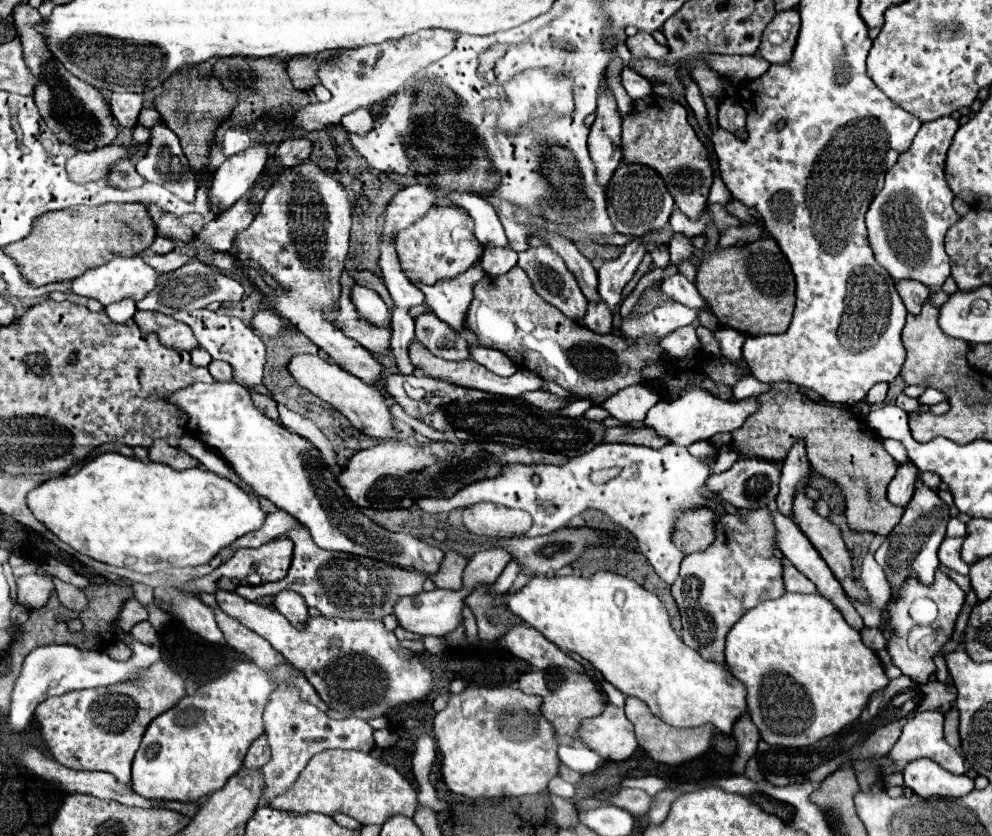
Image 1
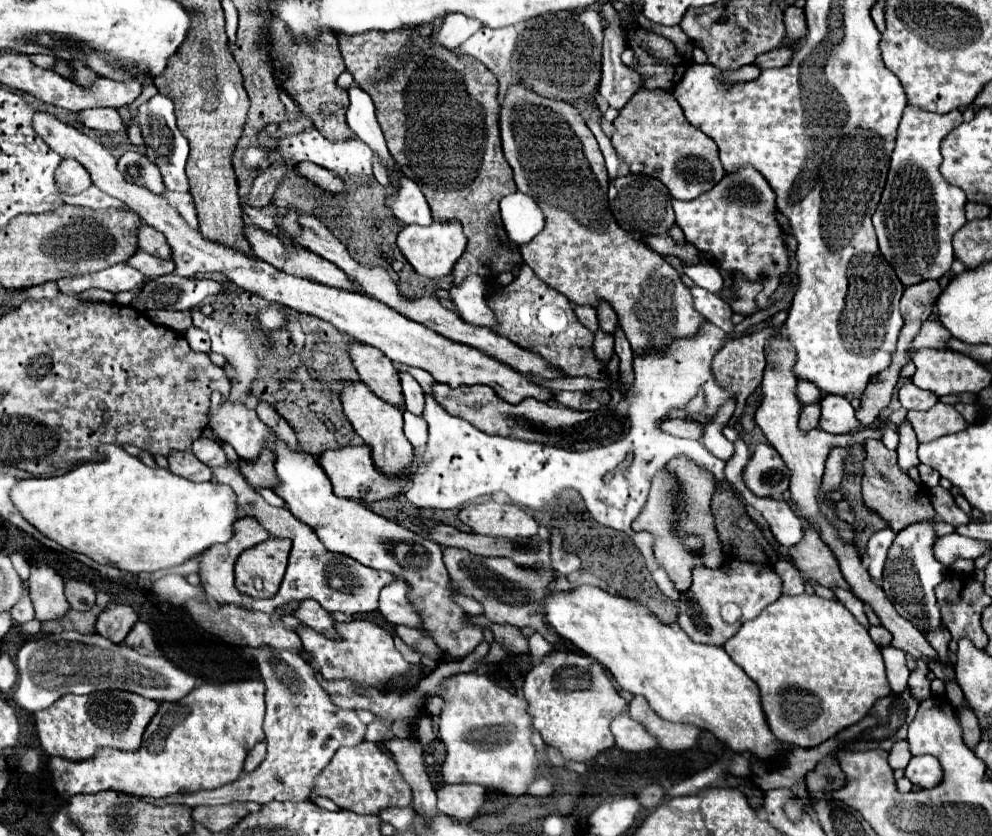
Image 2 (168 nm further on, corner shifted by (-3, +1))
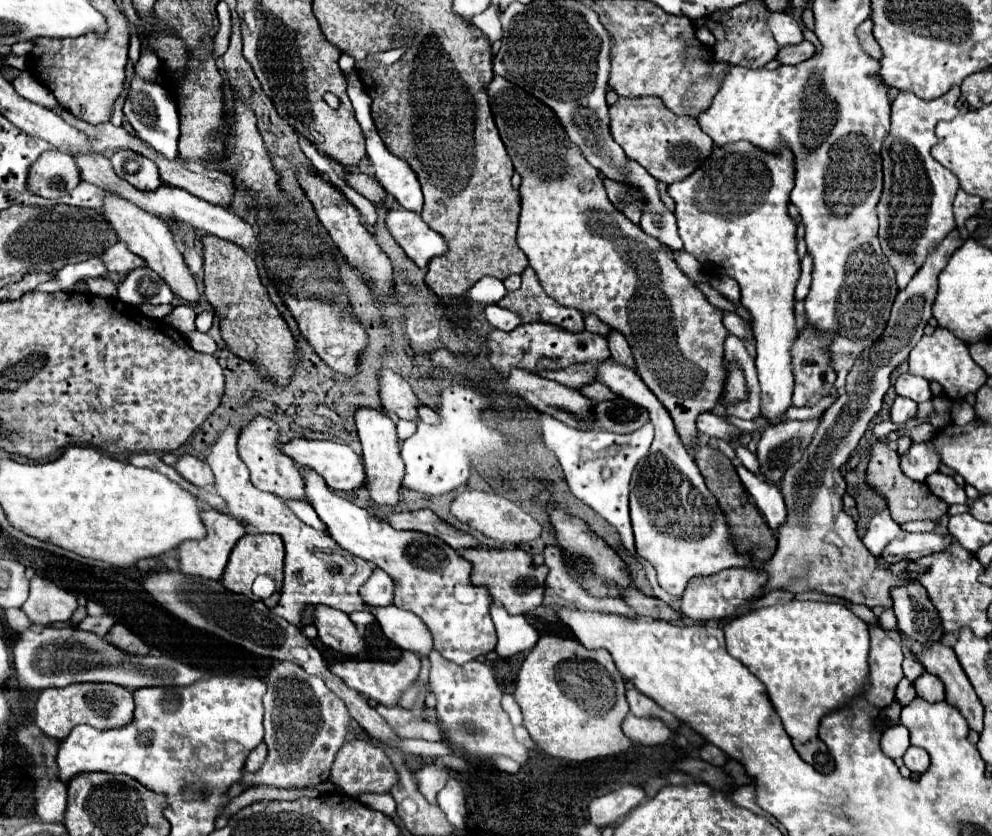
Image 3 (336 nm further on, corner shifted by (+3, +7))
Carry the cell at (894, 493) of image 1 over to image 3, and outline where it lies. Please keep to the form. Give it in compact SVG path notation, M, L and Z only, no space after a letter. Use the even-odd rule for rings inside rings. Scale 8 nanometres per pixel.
M897 396L893 406L891 406L891 420L897 424L897 426L903 426L905 422L909 422L917 412L917 404L909 398L901 398Z

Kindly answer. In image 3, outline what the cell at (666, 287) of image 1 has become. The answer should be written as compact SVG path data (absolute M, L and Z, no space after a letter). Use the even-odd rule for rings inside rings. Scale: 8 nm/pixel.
M721 310L721 314L723 314L723 324L725 324L725 328L729 330L729 334L735 334L735 336L739 336L739 338L745 338L747 330L751 330L751 326L749 326L741 316L737 316L735 312L731 312L731 310Z

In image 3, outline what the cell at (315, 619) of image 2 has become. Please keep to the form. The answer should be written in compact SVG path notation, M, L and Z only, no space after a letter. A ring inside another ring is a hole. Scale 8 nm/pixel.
M319 604L319 608L315 608L313 612L313 624L325 646L349 656L357 656L363 652L365 642L345 612L323 608Z

